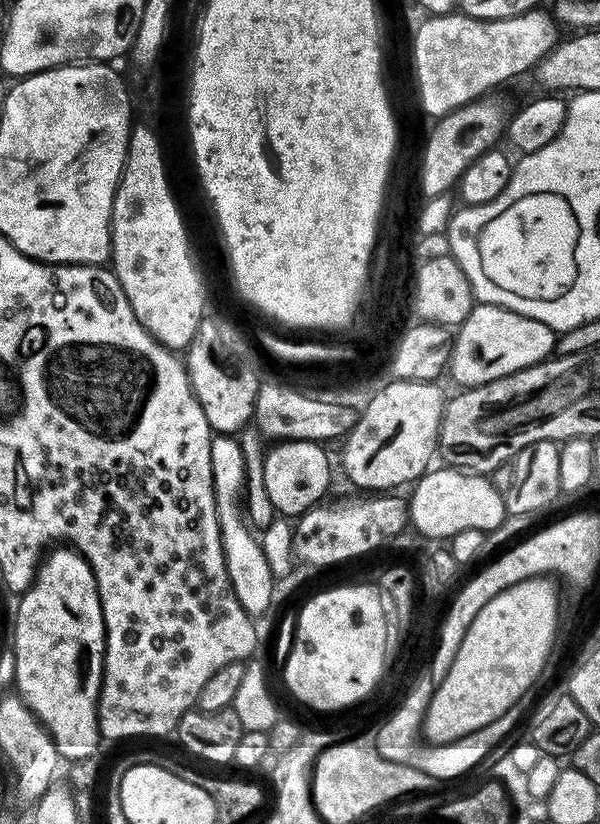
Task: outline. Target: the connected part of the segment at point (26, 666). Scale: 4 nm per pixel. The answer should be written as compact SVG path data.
M53 547L43 557L40 567L36 570L35 583L24 596L19 627L16 628L21 686L19 699L40 719L65 761L71 762L97 755L96 747L102 744L98 701L100 685L104 678L104 615L92 568L84 561L83 556L71 547Z

